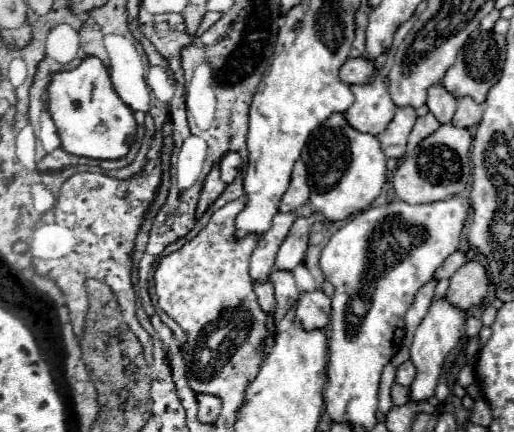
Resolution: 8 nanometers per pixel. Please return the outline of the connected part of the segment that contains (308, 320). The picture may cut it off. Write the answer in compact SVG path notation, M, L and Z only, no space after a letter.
M324 291L304 293L296 303L296 319L306 331L324 329L330 319L330 297Z

